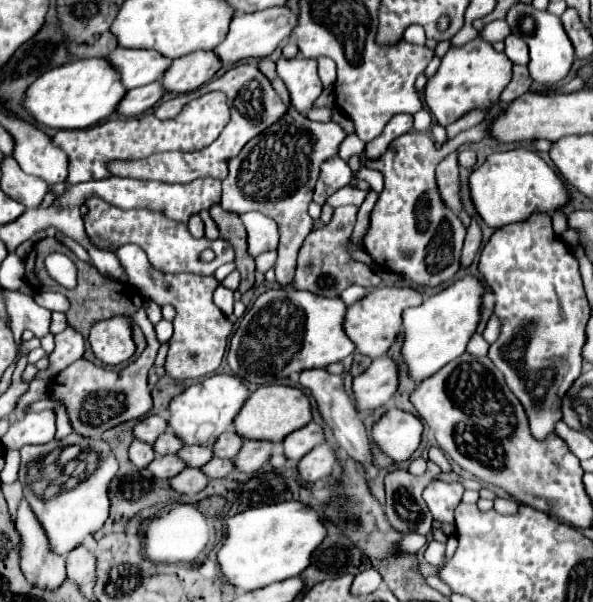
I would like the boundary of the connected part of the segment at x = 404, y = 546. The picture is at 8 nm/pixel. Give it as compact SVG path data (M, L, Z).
M403 532L401 540L397 542L397 552L399 554L417 554L423 550L427 544L427 538L417 534L417 532Z

